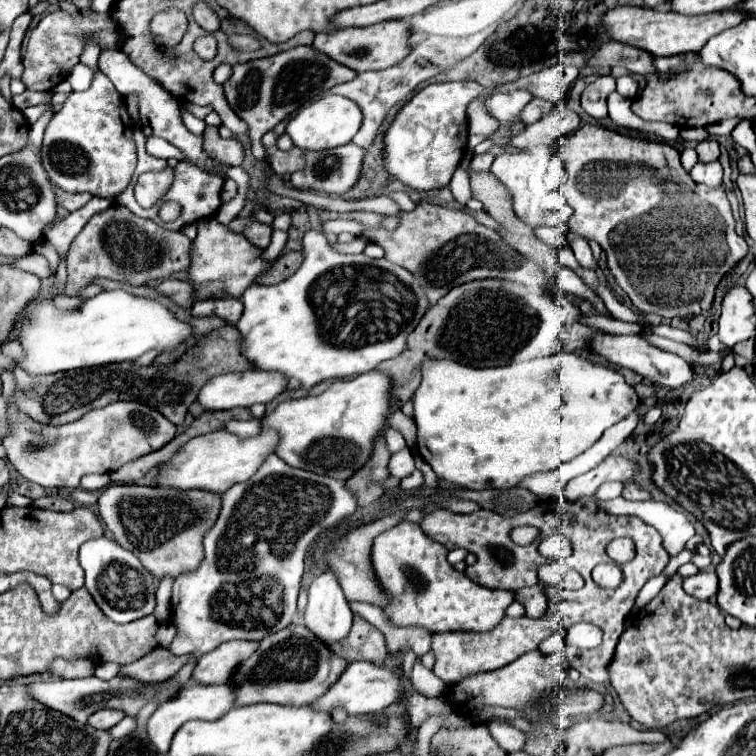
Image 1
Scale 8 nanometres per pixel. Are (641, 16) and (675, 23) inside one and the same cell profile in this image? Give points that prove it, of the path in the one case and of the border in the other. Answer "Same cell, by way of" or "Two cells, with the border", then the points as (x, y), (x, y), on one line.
Same cell, by way of (658, 17)

